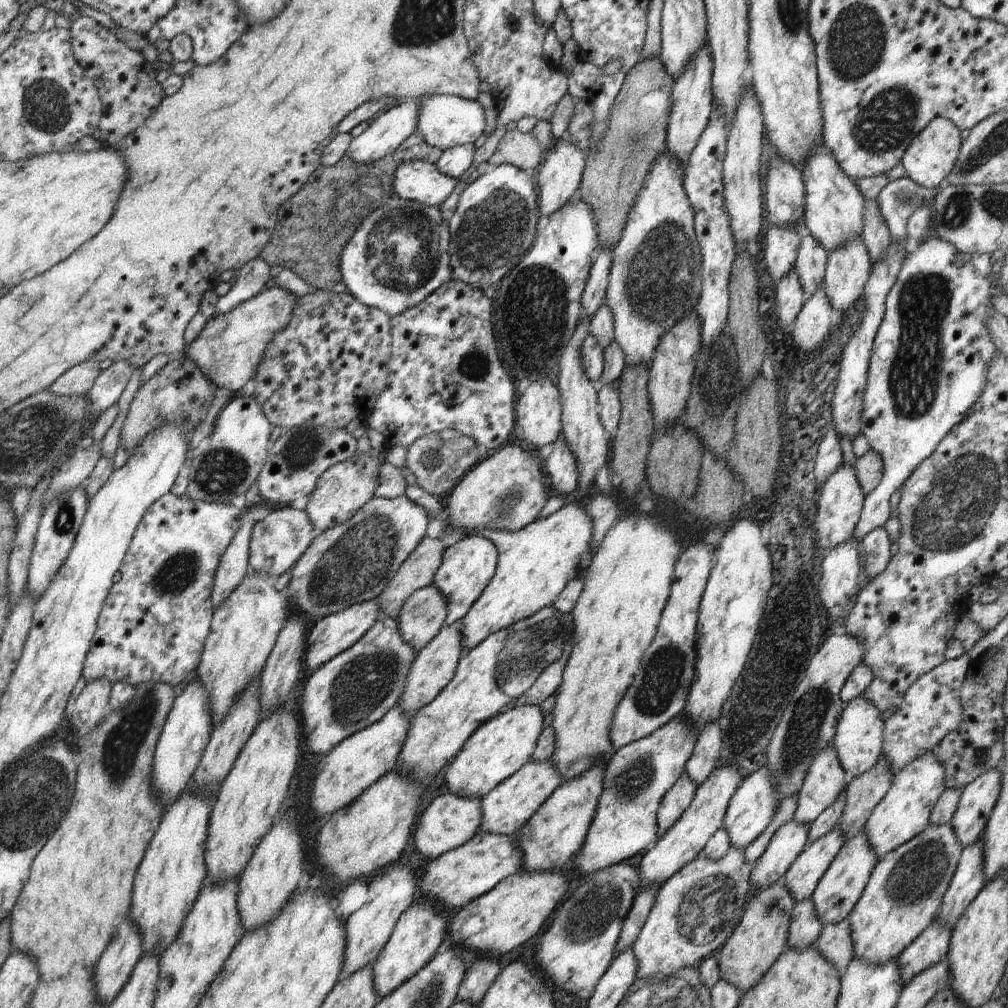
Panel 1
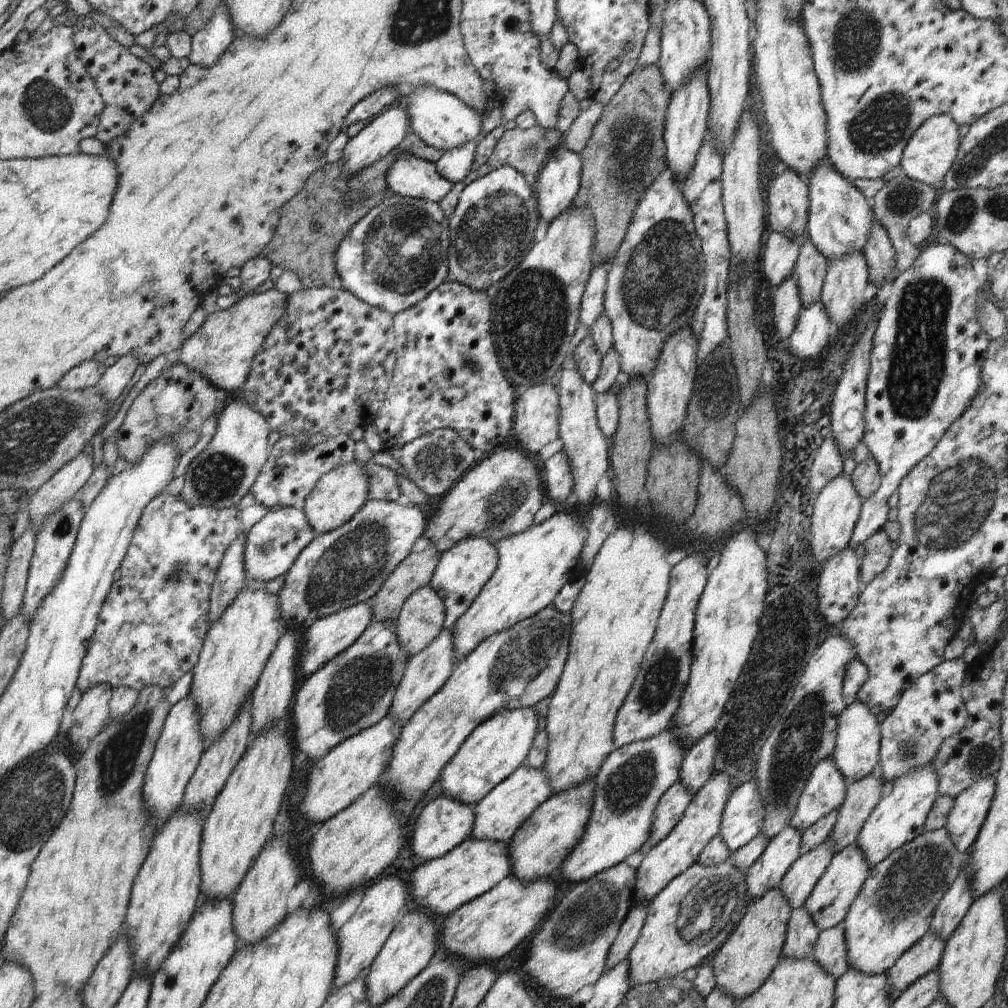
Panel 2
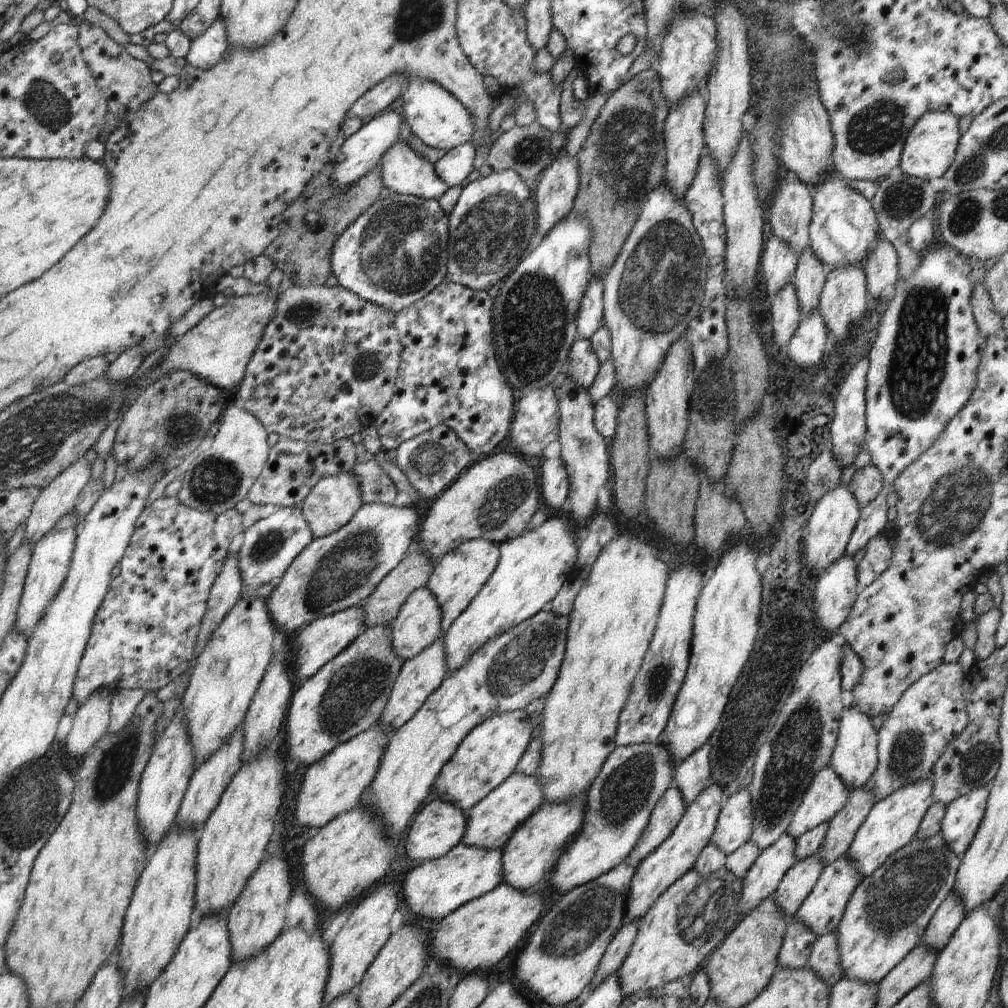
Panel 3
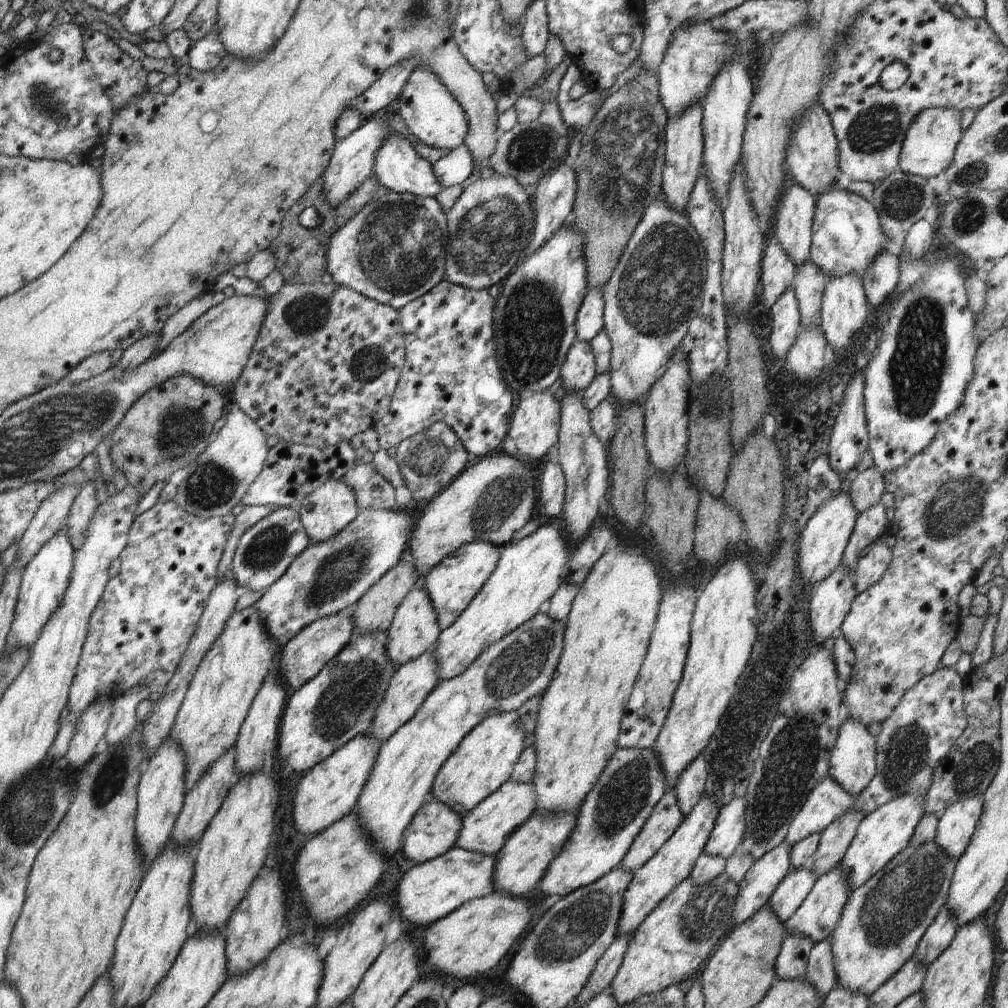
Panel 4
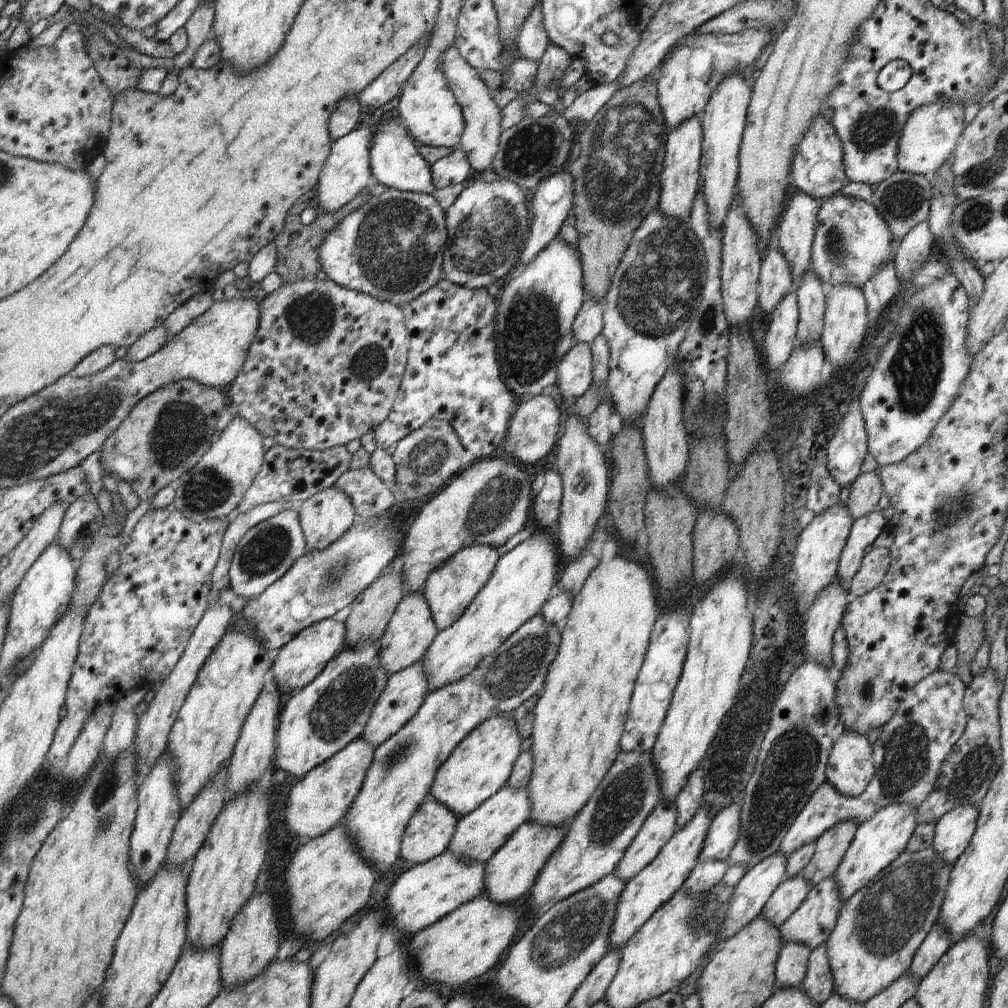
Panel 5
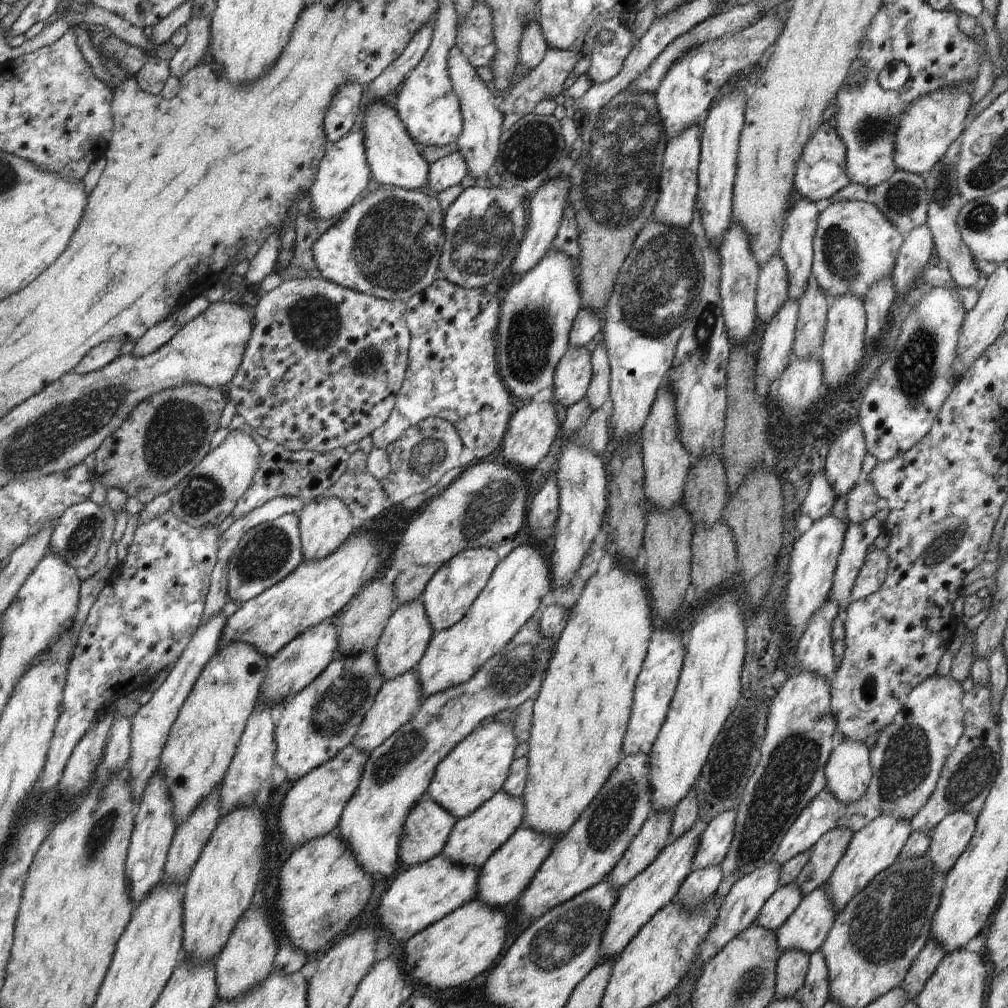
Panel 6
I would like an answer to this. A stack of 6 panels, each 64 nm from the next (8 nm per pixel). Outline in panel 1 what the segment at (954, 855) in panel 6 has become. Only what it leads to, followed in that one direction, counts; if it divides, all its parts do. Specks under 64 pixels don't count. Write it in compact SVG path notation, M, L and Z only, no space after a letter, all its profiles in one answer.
M992 769L962 788L956 812L949 822L962 848L978 841L982 831L986 828L989 816L1000 794L1000 779L1000 769Z

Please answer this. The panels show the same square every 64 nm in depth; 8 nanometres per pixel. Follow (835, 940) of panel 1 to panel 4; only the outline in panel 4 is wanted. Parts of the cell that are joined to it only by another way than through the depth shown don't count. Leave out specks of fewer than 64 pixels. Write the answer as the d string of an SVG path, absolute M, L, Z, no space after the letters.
M824 939L814 944L809 952L809 963L804 980L808 981L822 997L838 986L833 966L831 939Z

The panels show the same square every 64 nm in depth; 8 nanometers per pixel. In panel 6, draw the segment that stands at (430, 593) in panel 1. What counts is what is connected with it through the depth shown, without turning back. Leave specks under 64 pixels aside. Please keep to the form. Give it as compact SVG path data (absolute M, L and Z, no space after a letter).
M420 599L397 606L388 620L378 645L374 649L376 652L376 666L382 674L382 680L385 682L392 680L392 678L402 676L404 672L408 672L408 670L412 670L414 666L417 666L418 662L424 657L434 633L434 628L430 624L428 616L426 616L424 604Z

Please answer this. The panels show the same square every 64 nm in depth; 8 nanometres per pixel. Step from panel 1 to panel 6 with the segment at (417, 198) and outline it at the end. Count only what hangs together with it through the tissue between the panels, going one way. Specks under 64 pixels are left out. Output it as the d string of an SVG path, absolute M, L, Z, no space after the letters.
M374 100L365 110L366 112L359 118L358 127L365 131L364 146L371 177L381 185L386 184L408 191L427 191L429 165L420 156L416 143L407 134L395 108Z

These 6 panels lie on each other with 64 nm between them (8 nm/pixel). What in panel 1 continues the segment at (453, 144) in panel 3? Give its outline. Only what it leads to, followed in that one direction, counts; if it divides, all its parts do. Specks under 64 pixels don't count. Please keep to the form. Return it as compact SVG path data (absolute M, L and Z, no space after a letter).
M432 93L420 97L417 112L416 133L428 145L445 151L456 145L473 144L482 136L486 128L486 120L482 105L477 101L463 99L456 95L440 95Z

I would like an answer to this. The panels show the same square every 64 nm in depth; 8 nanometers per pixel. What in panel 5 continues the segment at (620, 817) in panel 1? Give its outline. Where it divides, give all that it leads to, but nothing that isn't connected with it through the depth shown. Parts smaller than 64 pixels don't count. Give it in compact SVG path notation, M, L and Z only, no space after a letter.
M618 752L608 774L592 792L588 802L568 826L557 851L552 852L528 892L530 915L549 900L566 900L614 873L640 828L661 800L656 766L648 752Z

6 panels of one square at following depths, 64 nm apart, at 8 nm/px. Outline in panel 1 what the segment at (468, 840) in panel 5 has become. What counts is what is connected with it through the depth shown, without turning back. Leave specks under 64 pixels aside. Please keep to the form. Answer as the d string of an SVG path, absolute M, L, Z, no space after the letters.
M551 758L548 761L526 763L510 778L496 785L484 798L480 799L481 821L479 832L493 835L515 835L517 830L540 808L540 805L560 786L558 771Z

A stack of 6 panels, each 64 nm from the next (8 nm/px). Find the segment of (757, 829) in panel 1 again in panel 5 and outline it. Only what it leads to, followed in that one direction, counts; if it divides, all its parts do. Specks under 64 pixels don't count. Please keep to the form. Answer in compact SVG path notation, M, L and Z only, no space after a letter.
M740 803L724 808L712 819L698 860L727 860L740 836Z

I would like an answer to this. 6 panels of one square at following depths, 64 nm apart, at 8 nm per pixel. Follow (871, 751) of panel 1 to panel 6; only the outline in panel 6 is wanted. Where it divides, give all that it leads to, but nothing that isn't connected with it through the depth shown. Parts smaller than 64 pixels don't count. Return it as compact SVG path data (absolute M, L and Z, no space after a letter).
M846 740L832 750L825 767L827 788L842 804L860 800L873 776L870 748L858 740Z

